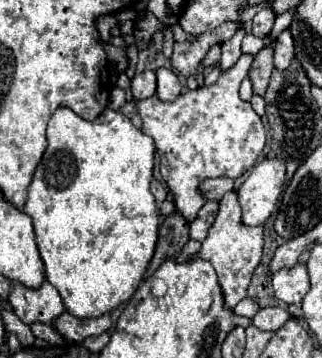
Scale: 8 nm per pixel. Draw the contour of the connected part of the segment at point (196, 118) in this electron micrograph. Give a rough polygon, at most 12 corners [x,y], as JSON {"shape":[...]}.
{"shape":[[255,55],[209,87],[135,101],[177,211],[201,181],[237,179],[265,147],[239,99]]}

